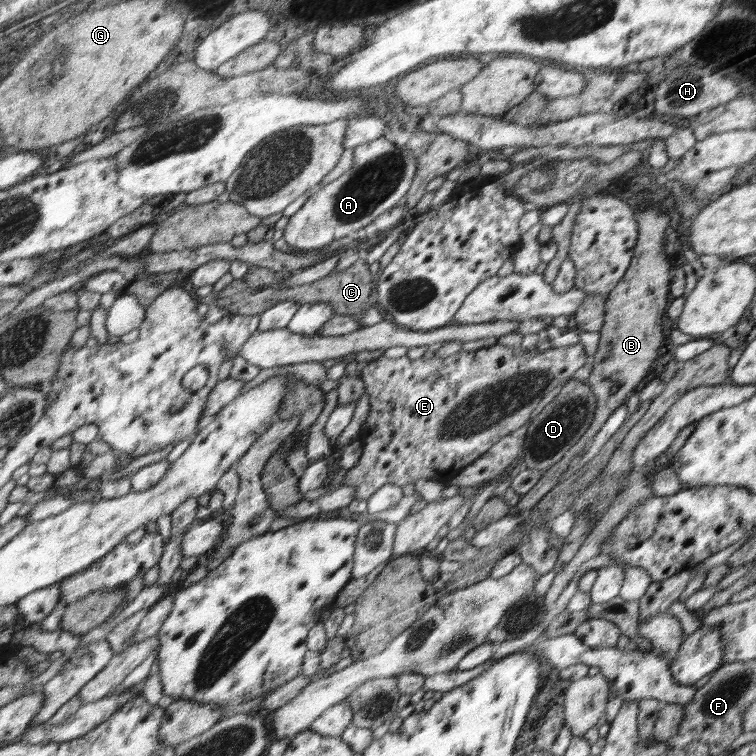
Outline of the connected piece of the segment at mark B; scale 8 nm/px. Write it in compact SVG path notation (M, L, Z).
M645 207L639 219L639 244L635 248L635 258L628 266L626 276L606 296L604 322L600 330L594 362L590 366L592 372L586 382L592 393L596 395L597 408L591 426L580 440L554 465L547 469L539 478L538 483L522 495L517 506L510 513L520 513L532 509L540 499L552 490L560 478L560 474L572 464L572 461L583 453L586 444L590 444L606 425L608 418L619 406L622 406L630 392L634 392L640 382L648 376L662 348L662 314L668 306L668 286L670 286L670 266L662 250L662 234L668 228L668 216Z

